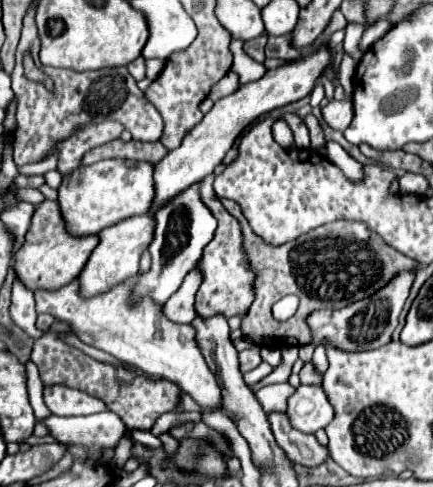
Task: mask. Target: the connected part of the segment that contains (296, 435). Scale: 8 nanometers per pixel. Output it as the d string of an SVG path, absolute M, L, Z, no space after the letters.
M271 411L267 413L267 419L271 423L271 433L275 435L279 447L287 451L287 457L293 463L299 463L305 467L317 467L327 459L329 453L323 445L319 445L317 437L293 429L291 421L287 419L287 413Z

